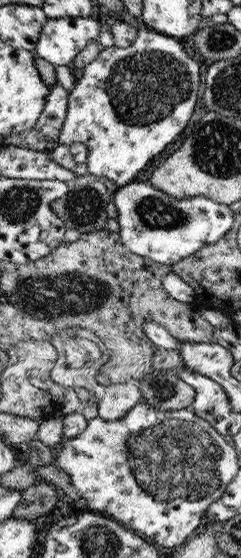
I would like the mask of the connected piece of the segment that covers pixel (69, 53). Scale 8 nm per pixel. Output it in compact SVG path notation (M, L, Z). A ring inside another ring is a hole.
M70 17L63 19L48 19L43 26L38 44L35 46L34 53L39 55L43 60L53 64L56 68L59 66L69 66L74 60L87 48L89 43L98 41L101 32L101 22L93 20L91 17L75 18Z

